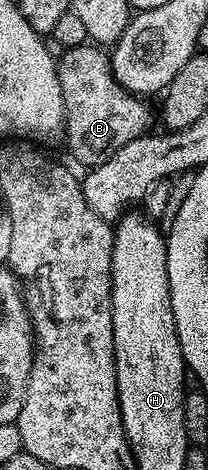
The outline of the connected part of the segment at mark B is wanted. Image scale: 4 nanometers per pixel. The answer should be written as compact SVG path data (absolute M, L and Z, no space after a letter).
M94 44L84 46L71 46L61 51L58 63L58 79L60 80L60 92L64 96L64 112L66 124L64 127L64 143L70 149L70 154L78 162L83 162L83 167L99 166L108 156L112 156L128 140L136 140L141 134L147 133L150 126L150 110L145 106L143 99L137 94L130 94L120 83L114 79L114 73L110 67L110 59L107 51Z

